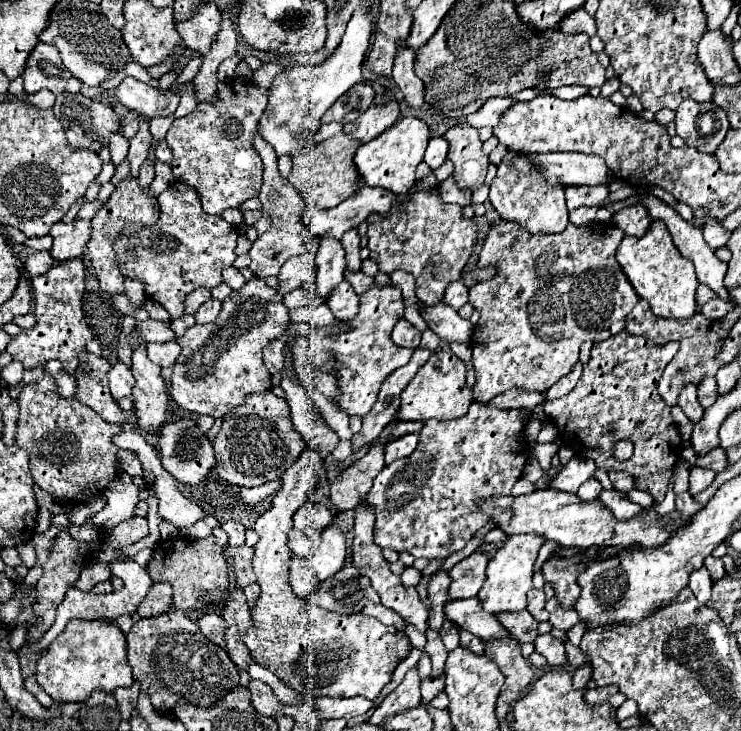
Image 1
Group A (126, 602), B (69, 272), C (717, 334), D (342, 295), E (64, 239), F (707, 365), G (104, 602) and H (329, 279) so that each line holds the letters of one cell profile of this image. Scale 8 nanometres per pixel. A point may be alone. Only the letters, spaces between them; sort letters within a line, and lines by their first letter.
A G
B
C F
D
E
H

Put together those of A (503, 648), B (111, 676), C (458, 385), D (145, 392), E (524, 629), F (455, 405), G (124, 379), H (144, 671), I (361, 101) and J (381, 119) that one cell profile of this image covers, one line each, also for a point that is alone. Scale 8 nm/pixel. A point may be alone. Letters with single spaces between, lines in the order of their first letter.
A
B
C F
D
E
G
H
I
J

